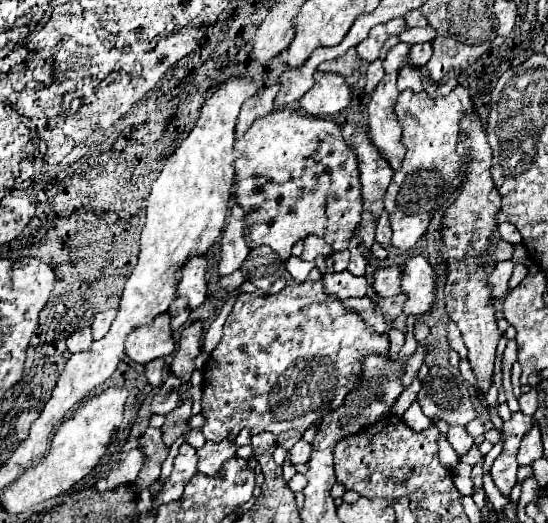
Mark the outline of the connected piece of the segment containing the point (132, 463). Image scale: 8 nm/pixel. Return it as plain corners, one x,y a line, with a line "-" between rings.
133,448
125,460
117,462
117,466
111,470
111,474
107,478
103,478
95,484
95,488
99,492
105,492
105,490
115,490
117,486
133,484
141,466
143,466
143,454
139,448

